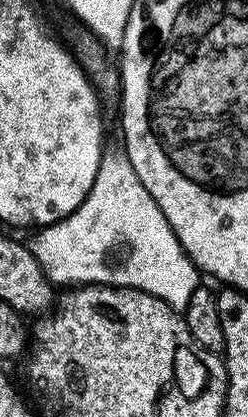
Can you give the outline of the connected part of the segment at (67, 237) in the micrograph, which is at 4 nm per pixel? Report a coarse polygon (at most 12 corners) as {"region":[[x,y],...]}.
{"region":[[126,151],[29,247],[52,285],[186,308],[201,273]]}

